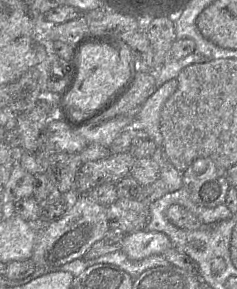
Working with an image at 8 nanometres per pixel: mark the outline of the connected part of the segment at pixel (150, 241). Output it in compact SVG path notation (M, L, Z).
M141 230L126 234L121 250L132 261L139 261L151 255L163 254L172 247L169 237L158 231Z

